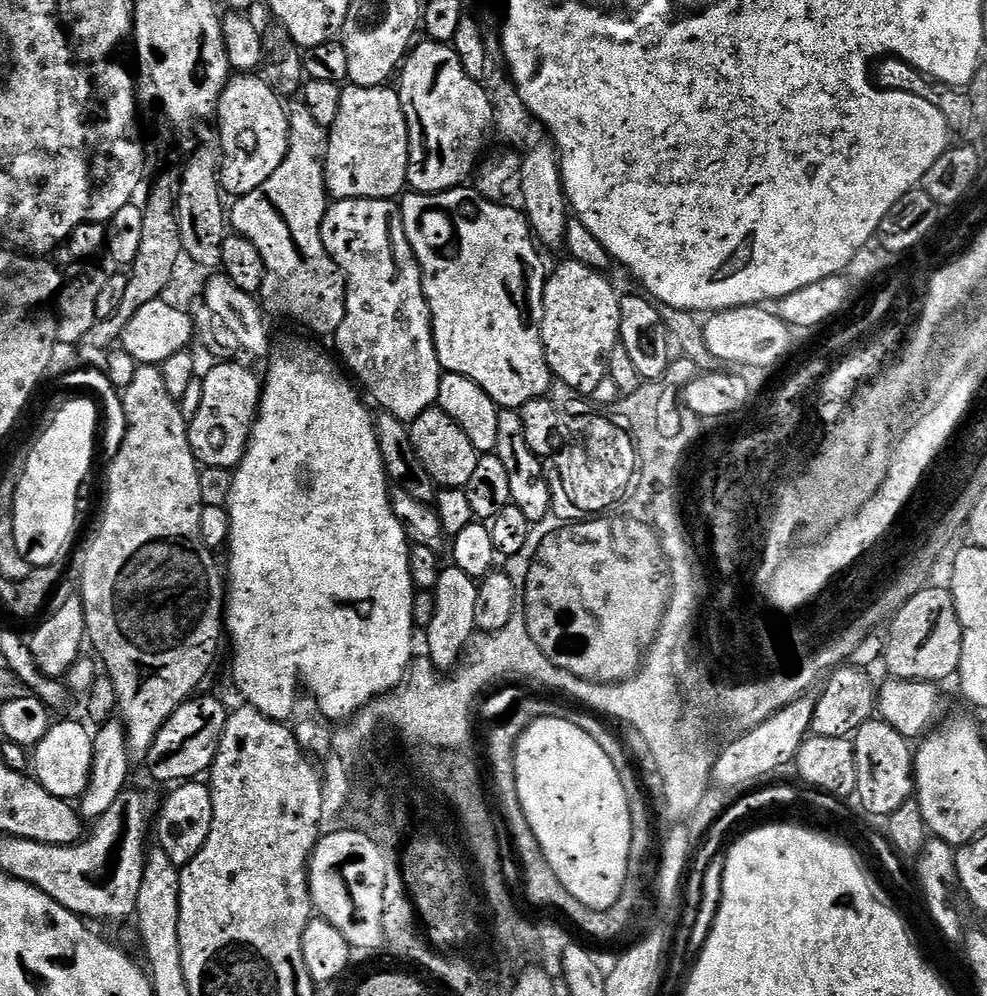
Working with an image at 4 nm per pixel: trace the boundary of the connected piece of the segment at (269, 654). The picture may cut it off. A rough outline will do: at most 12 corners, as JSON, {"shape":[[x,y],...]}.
{"shape":[[275,349],[226,505],[251,707],[397,691],[418,589],[373,413]]}

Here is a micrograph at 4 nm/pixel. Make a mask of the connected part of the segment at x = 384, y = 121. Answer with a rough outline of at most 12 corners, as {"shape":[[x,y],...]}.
{"shape":[[349,83],[328,133],[329,197],[392,200],[408,184],[395,87]]}

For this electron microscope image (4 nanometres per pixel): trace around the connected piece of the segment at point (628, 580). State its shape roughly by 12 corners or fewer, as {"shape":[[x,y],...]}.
{"shape":[[582,521],[545,541],[528,616],[620,616],[577,679],[635,676],[670,578],[650,528]]}

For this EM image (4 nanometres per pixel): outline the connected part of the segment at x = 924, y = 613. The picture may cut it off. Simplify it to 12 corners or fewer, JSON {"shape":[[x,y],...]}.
{"shape":[[947,587],[918,590],[882,644],[889,677],[939,685],[964,635]]}

